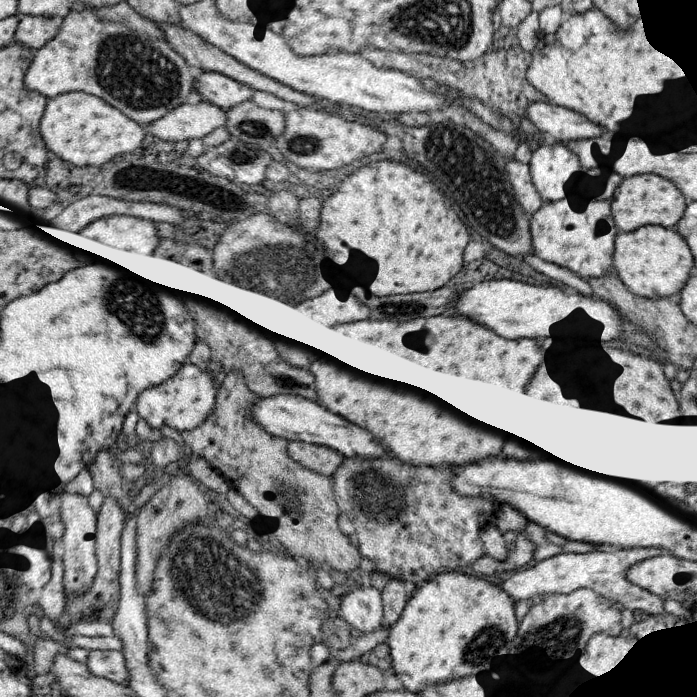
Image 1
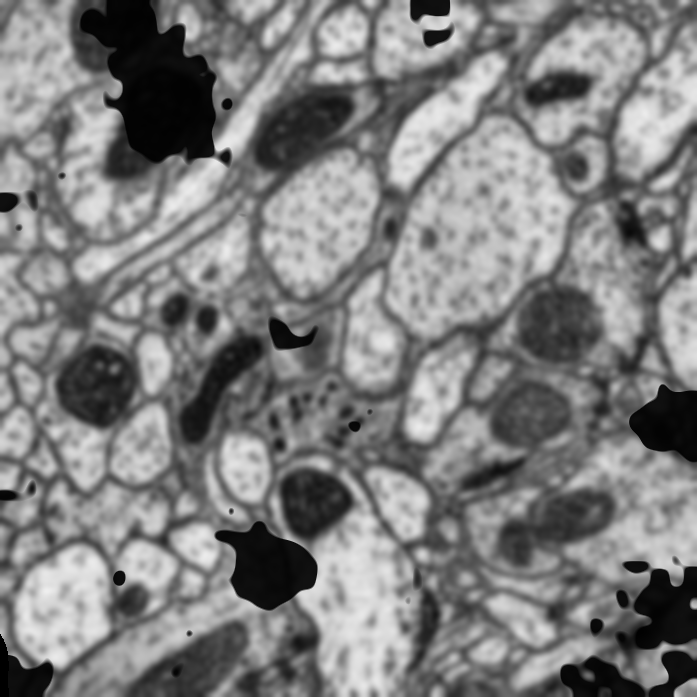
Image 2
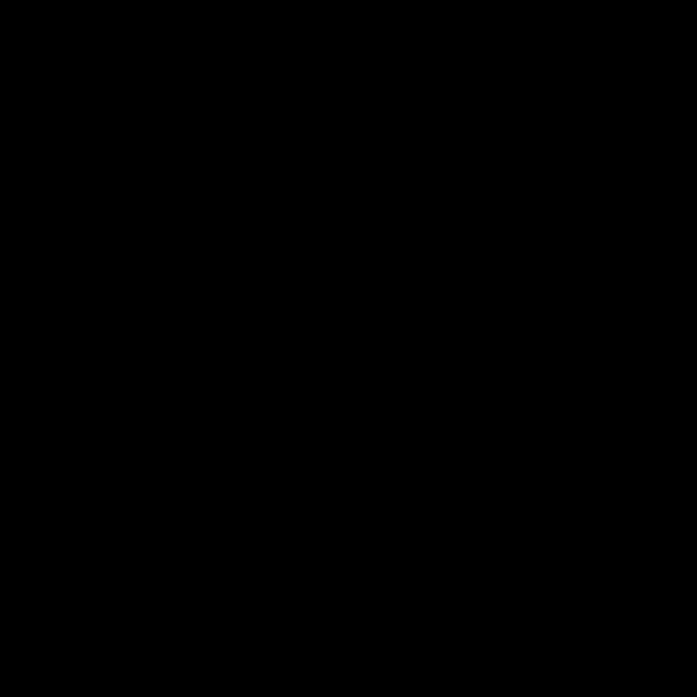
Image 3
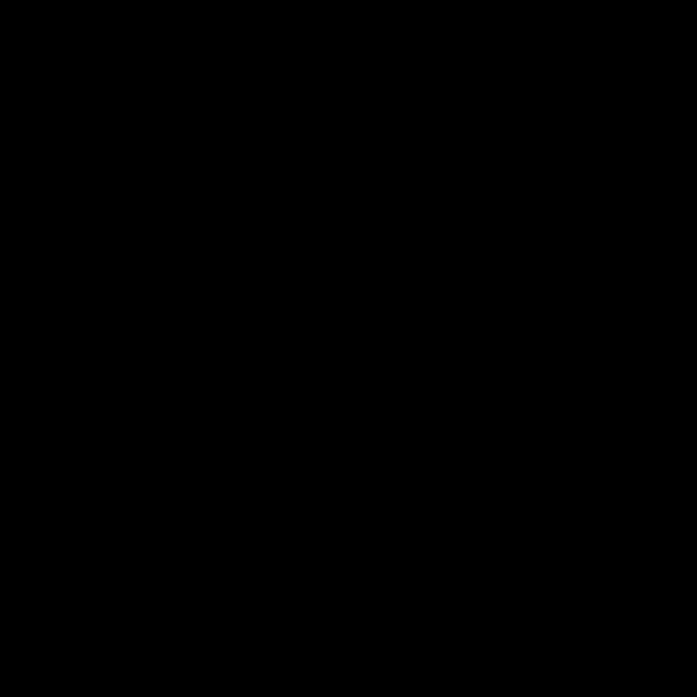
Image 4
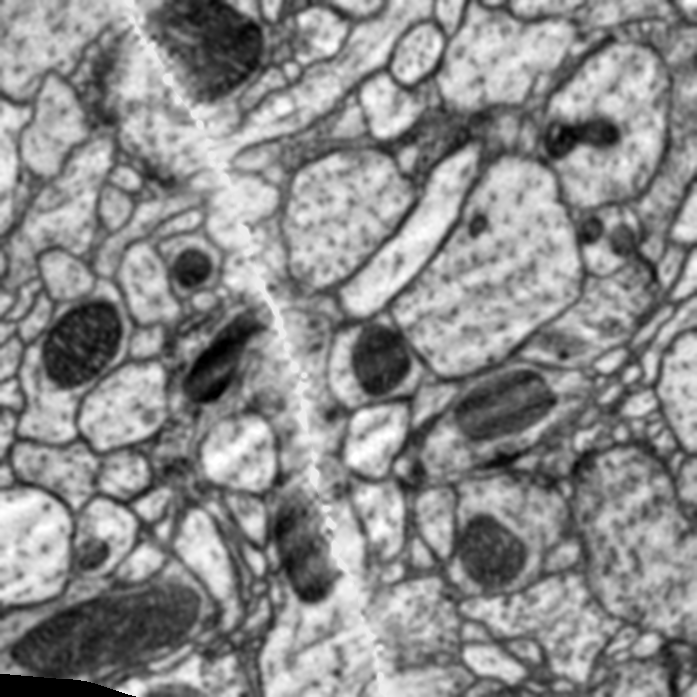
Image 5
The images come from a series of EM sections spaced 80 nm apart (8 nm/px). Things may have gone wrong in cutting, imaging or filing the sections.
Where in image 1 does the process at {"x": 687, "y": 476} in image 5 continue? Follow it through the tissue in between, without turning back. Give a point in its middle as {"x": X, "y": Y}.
{"x": 355, "y": 679}

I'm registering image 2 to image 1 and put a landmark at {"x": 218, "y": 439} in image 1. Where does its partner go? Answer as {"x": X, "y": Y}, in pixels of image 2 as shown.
{"x": 446, "y": 463}

